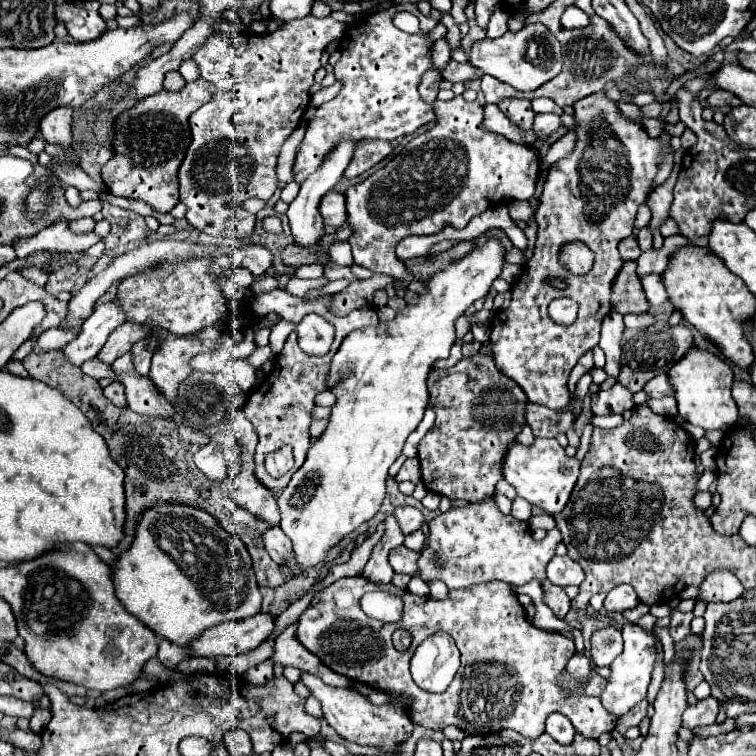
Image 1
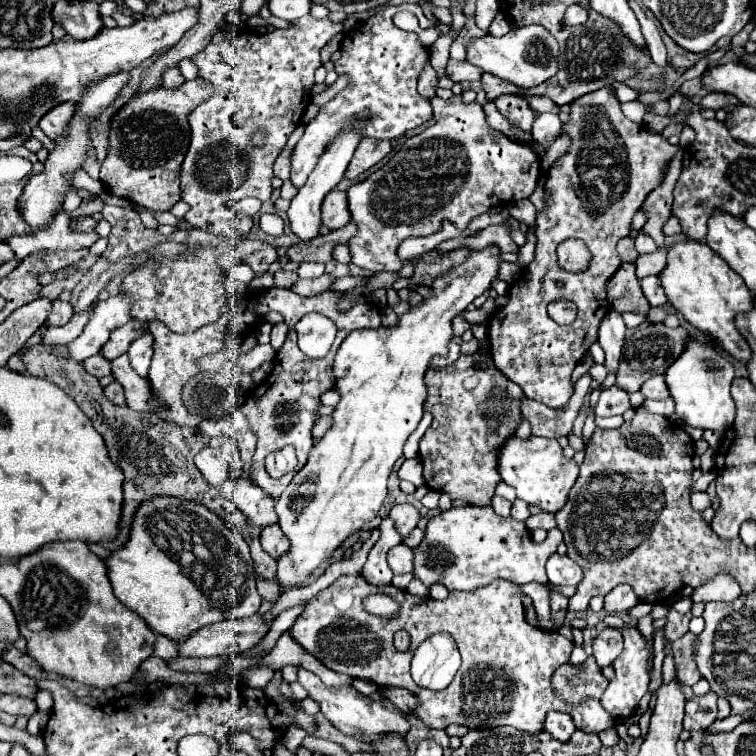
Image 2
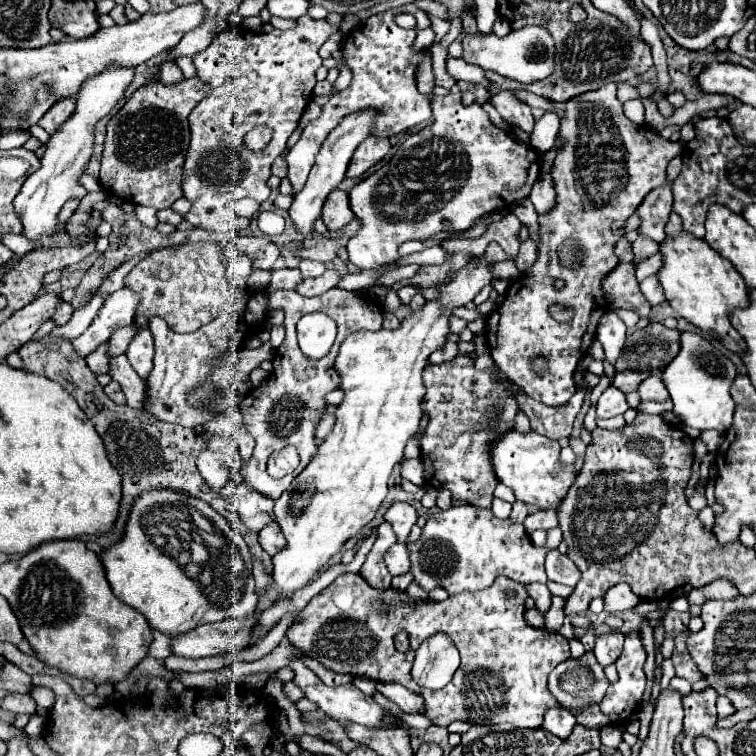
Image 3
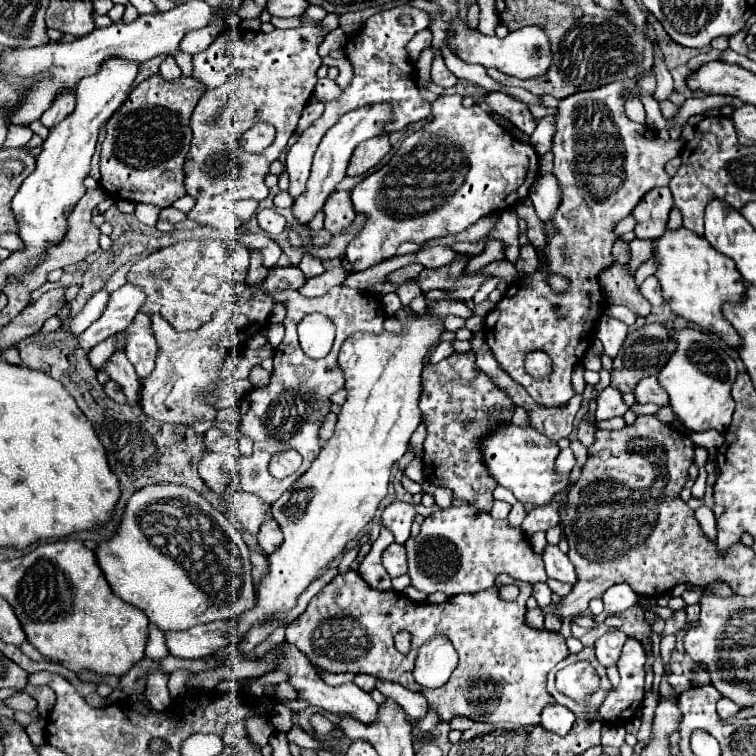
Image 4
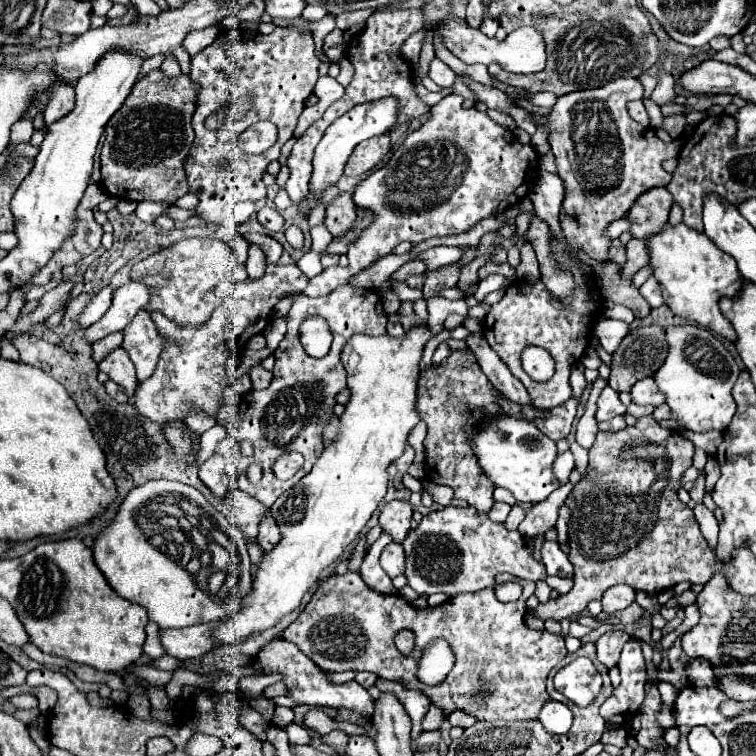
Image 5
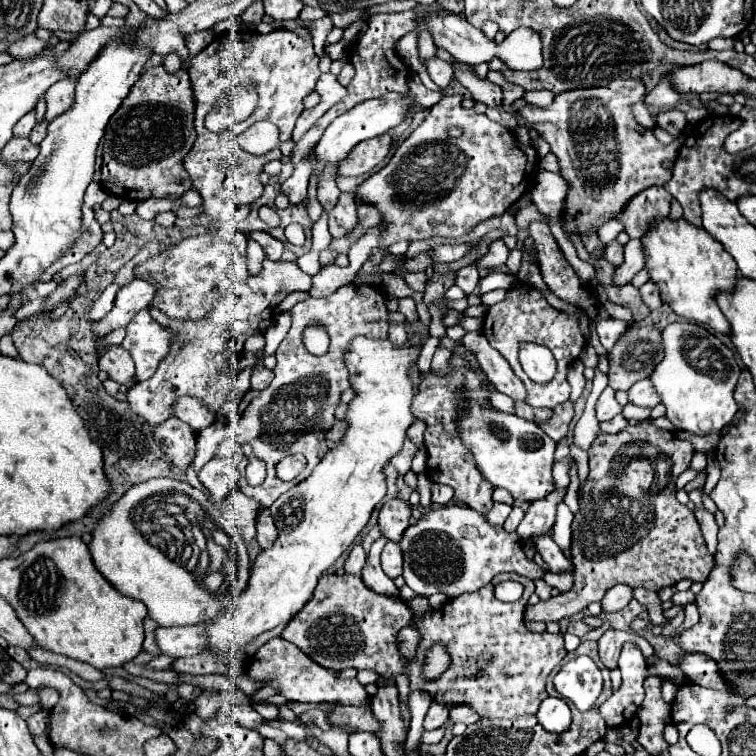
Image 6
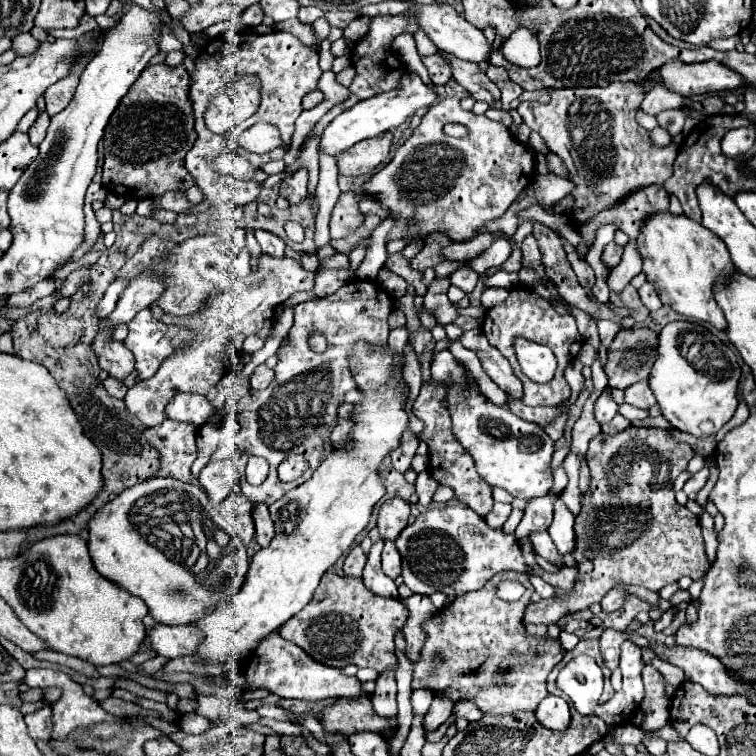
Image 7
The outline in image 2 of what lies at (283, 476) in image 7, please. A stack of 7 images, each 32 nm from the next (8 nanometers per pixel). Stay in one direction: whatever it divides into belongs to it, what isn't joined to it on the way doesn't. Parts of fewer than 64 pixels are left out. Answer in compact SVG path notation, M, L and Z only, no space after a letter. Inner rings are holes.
M284 446L282 450L266 456L266 470L274 478L280 478L286 472L292 472L294 468L296 468L296 454L294 454L294 448L290 446Z

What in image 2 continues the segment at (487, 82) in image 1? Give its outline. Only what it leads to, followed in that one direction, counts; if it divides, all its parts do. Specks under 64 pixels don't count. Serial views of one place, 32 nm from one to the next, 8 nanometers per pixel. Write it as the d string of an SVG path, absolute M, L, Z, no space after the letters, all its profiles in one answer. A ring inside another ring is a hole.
M490 74L482 76L482 88L486 92L486 100L488 102L496 100L502 94L518 94L520 92L512 84L506 84L506 80L498 80L496 76L490 76Z

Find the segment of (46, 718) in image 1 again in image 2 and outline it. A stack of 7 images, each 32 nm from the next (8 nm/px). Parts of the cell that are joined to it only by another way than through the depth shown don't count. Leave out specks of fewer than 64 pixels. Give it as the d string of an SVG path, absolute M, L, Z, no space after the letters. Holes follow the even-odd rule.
M34 712L34 716L30 718L30 722L28 722L28 732L30 734L40 734L42 730L44 730L44 726L48 724L48 718L50 718L50 714L48 712Z

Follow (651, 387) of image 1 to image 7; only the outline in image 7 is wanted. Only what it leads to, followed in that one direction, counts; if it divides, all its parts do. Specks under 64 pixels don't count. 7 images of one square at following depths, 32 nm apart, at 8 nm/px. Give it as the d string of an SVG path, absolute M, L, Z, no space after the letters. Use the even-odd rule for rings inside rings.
M648 380L636 382L630 388L626 388L626 402L638 408L652 408L656 404L656 396L648 384Z

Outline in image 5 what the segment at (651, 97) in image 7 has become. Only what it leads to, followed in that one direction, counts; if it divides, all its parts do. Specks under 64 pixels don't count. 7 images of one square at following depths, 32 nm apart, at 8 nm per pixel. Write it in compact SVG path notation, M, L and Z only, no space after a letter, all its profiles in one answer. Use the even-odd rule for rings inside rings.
M660 70L658 72L658 86L652 92L652 100L662 106L666 102L672 102L674 96L676 96L676 92L674 92L674 78L672 78L672 74Z

